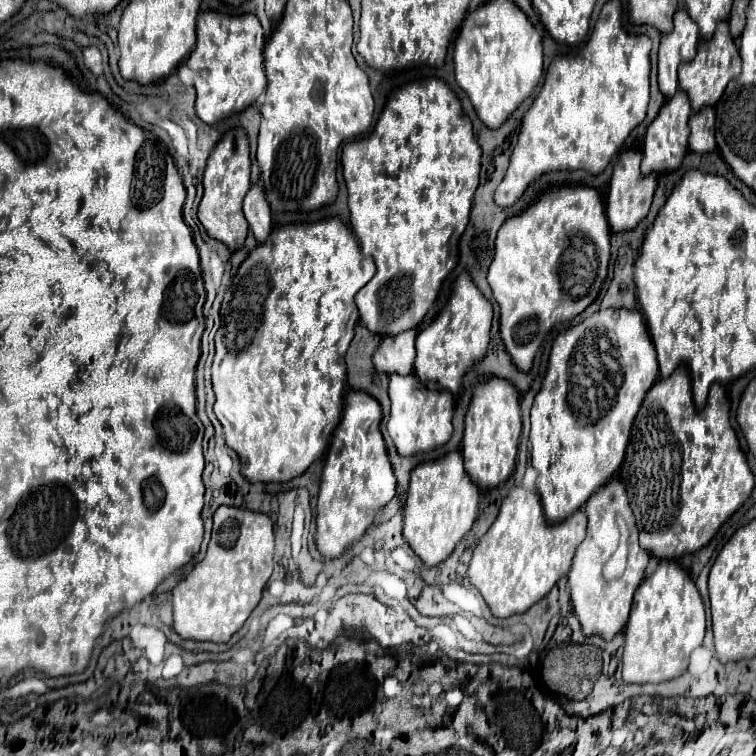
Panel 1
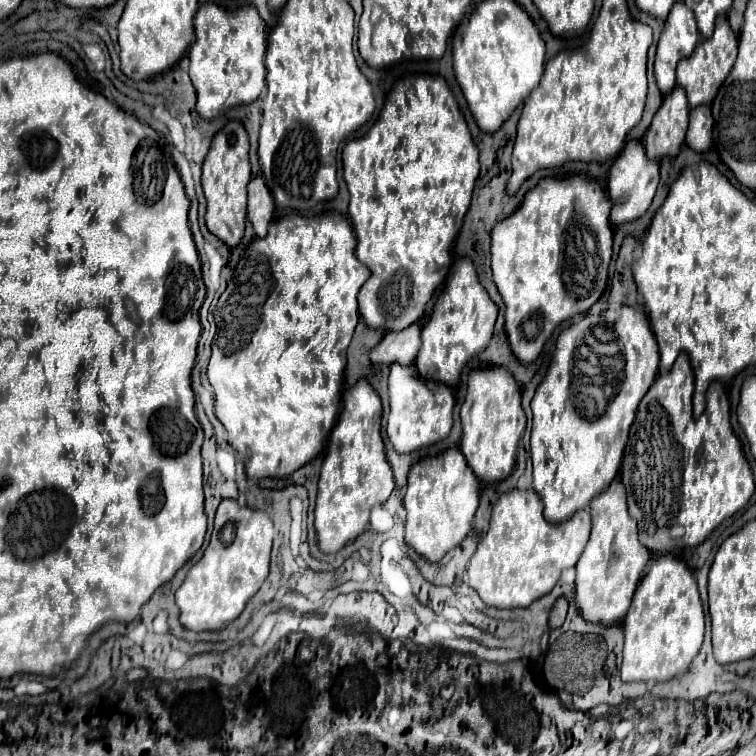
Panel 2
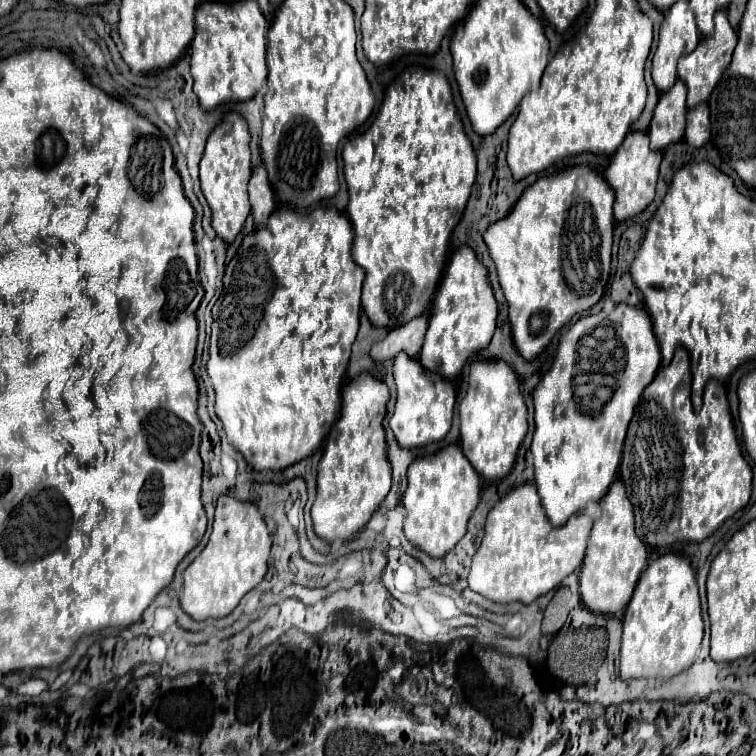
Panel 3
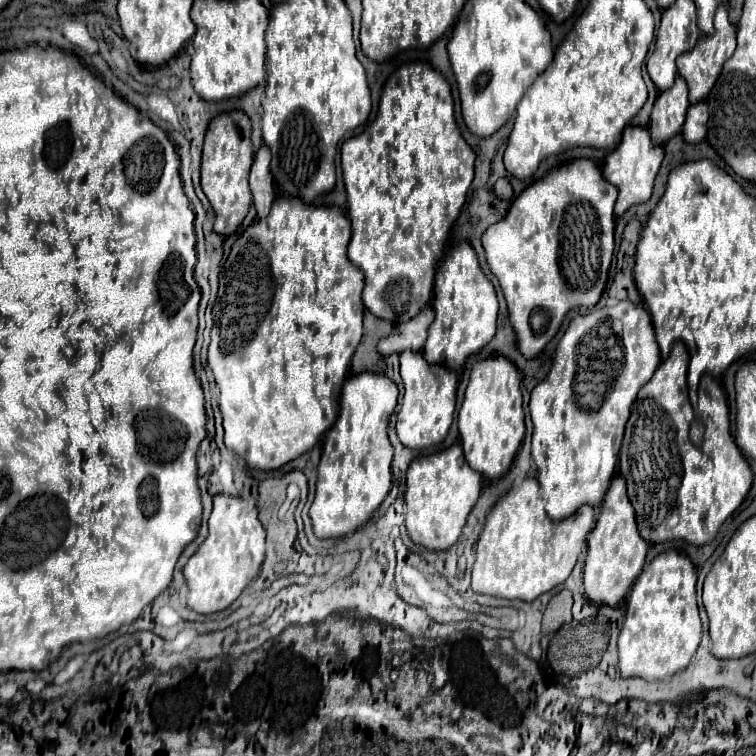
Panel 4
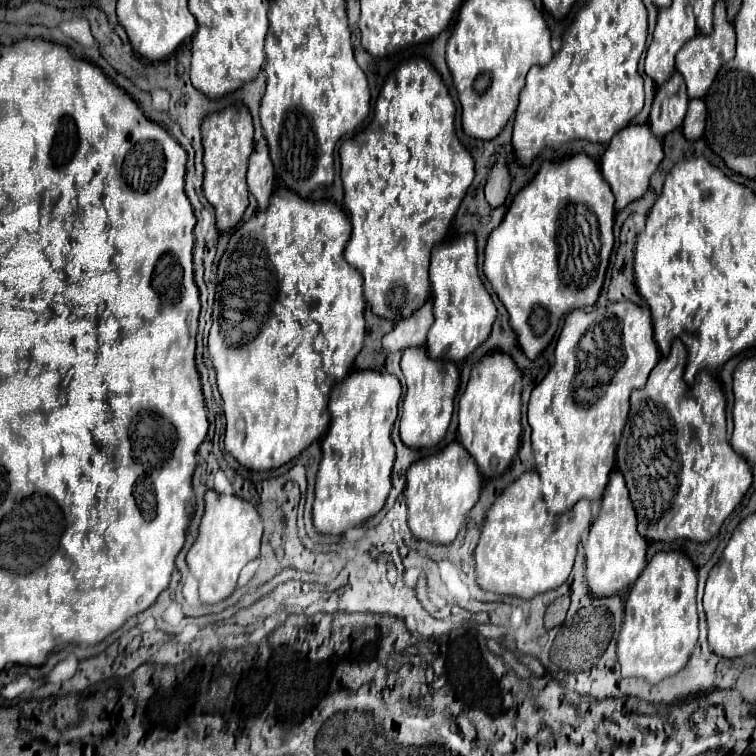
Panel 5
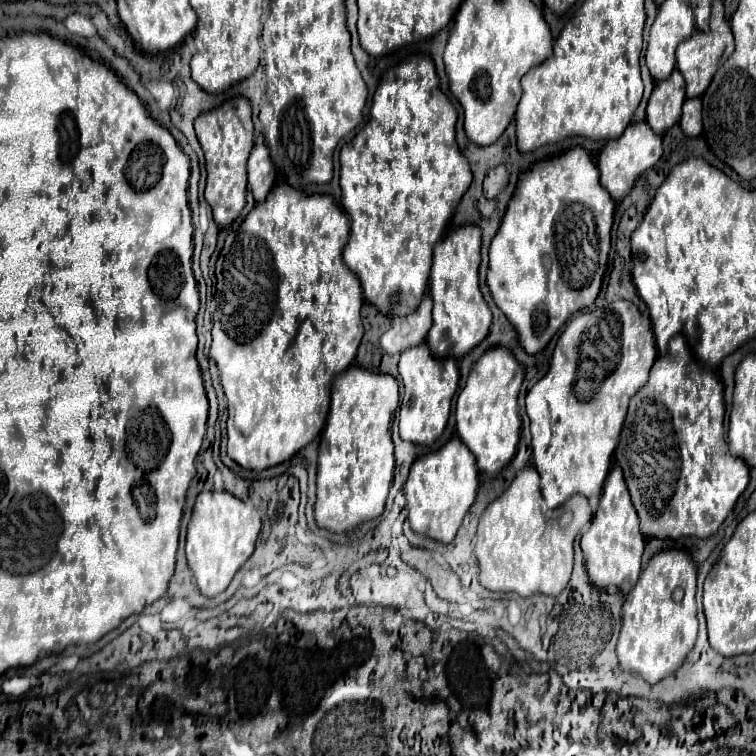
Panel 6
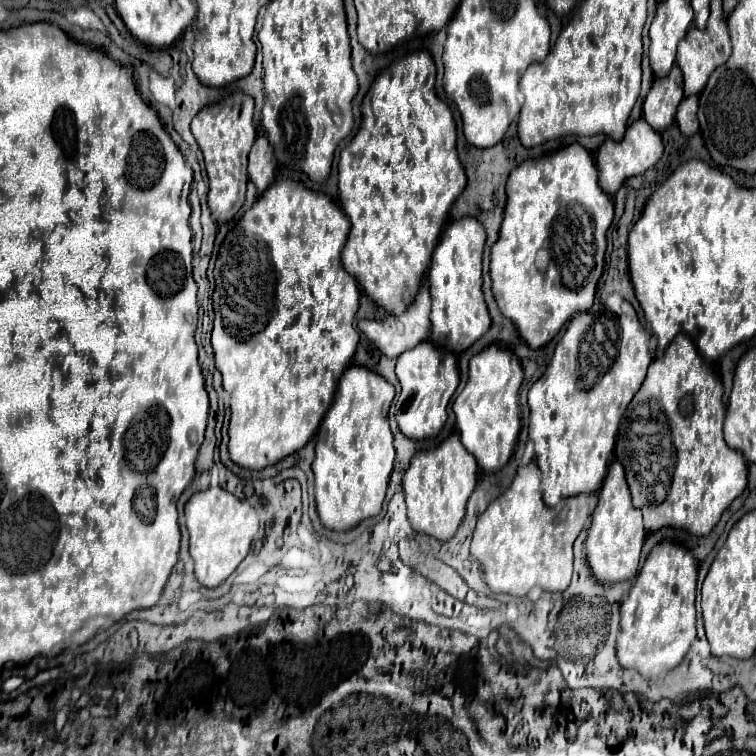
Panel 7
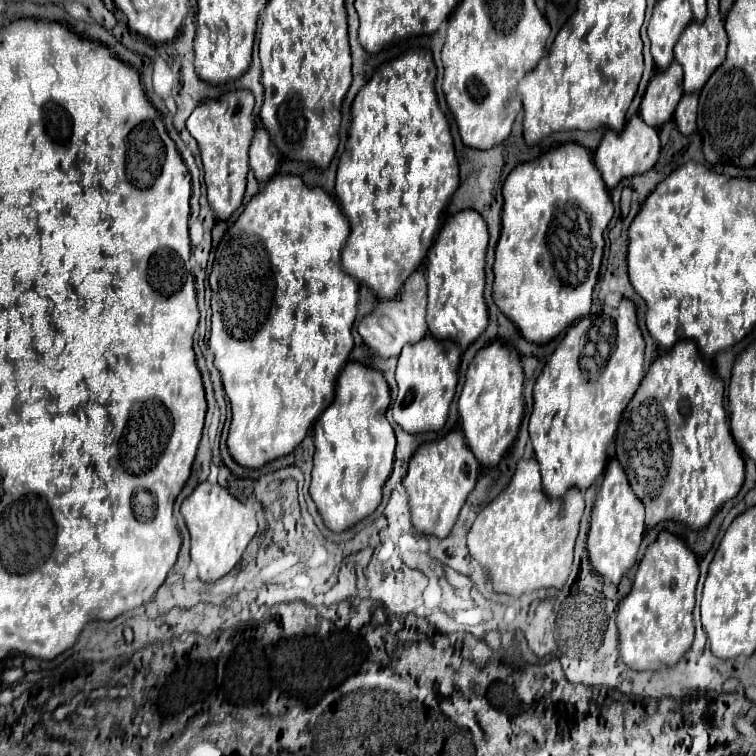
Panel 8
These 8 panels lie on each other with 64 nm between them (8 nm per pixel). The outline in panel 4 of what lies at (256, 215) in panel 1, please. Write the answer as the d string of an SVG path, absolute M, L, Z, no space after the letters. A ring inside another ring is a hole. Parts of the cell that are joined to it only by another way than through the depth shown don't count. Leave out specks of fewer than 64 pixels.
M262 144L254 154L254 162L250 168L250 192L254 198L258 218L268 216L274 200L274 182L270 174L270 152L266 144Z

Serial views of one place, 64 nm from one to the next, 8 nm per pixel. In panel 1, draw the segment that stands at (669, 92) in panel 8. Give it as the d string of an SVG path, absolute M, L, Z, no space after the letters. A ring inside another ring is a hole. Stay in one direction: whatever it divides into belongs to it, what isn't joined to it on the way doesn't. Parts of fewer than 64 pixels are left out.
M678 90L672 98L666 100L666 104L660 108L658 116L654 118L654 122L648 126L646 130L646 136L644 136L644 146L642 146L642 154L644 154L644 160L642 160L642 172L668 172L668 170L674 170L680 166L684 154L688 152L688 118L692 114L692 108L690 108L690 102L688 102L688 96Z

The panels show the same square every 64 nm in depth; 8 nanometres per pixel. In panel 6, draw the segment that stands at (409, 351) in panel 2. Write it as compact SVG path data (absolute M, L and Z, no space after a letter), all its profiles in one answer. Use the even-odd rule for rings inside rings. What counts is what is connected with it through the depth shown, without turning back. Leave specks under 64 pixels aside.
M424 294L420 306L412 314L392 320L390 328L380 336L380 346L388 354L400 354L412 346L426 342L430 326L432 326L432 298L430 294Z

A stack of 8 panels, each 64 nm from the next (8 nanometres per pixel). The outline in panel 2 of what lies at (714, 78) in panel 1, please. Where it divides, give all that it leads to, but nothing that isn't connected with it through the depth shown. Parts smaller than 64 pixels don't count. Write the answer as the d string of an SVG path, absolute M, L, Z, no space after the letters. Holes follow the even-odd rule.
M718 16L714 36L700 42L696 46L696 50L692 52L692 56L680 60L678 70L676 70L678 86L686 90L690 108L696 108L700 104L710 104L714 100L720 84L726 80L726 76L728 76L728 72L730 72L730 68L732 68L732 64L736 60L736 52L738 52L738 38L732 32L726 16Z

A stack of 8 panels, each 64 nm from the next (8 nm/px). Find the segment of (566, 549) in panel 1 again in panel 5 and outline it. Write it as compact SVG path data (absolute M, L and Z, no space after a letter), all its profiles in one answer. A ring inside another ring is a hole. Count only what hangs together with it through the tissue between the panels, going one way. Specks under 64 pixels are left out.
M536 470L524 472L512 482L486 512L476 546L476 574L482 590L532 598L566 584L576 556L578 540L588 532L590 502L578 500L568 512L554 516L544 510L542 488Z

